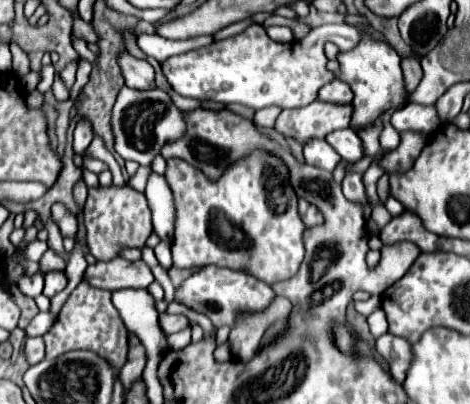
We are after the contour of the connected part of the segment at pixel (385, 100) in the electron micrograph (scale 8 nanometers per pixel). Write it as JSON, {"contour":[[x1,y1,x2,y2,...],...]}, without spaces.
{"contour":[[361,32,361,42,349,52,339,52,337,60,341,64,339,68,341,80,349,84,349,88,355,94,351,114,351,128,355,132,375,124,375,120,381,118,387,110,397,110,407,104,409,92,405,90,401,58,387,42,373,42,365,32]]}

